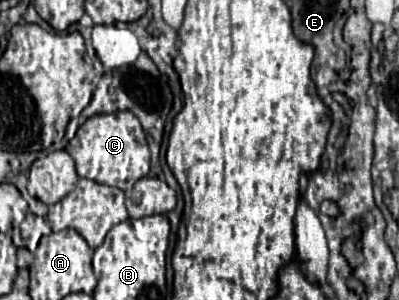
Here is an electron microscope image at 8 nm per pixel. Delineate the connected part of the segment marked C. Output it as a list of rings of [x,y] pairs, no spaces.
[[[128,110],[96,114],[88,118],[78,128],[76,136],[68,142],[66,152],[74,158],[80,178],[88,178],[106,186],[116,186],[120,190],[132,188],[134,182],[144,178],[150,170],[150,150],[146,144],[144,130],[138,118]]]

